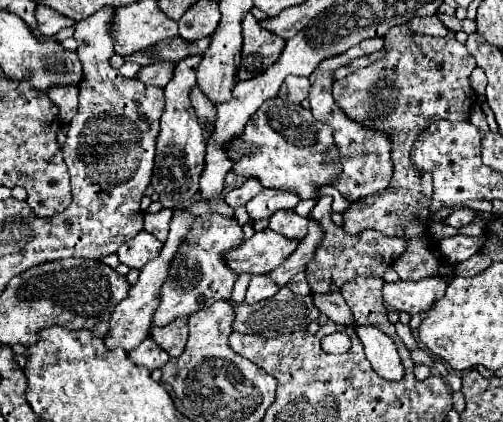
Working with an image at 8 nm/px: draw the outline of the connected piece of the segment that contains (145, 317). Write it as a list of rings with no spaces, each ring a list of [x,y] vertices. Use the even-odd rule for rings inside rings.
[[[176,209],[174,211],[174,217],[170,221],[170,235],[162,247],[160,255],[142,267],[136,285],[132,285],[132,289],[128,291],[128,297],[124,301],[120,301],[112,313],[110,329],[104,337],[106,349],[118,349],[120,347],[120,349],[132,351],[132,349],[136,349],[136,345],[140,345],[140,341],[144,341],[148,337],[152,313],[156,311],[156,305],[160,305],[160,285],[164,285],[164,281],[168,279],[168,265],[172,263],[172,257],[176,255],[180,241],[184,241],[186,233],[190,231],[190,225],[194,223],[194,219],[196,219],[196,215],[188,209]]]

